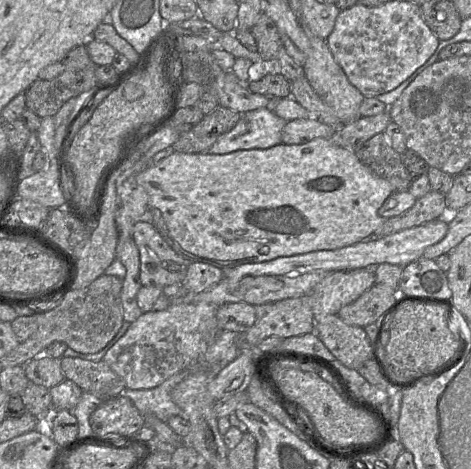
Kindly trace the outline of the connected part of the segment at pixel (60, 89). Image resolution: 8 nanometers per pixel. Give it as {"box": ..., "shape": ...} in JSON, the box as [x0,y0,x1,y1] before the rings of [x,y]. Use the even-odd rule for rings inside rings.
{"box":[25,44,101,118],"shape":[[[85,44],[74,47],[62,62],[64,71],[59,76],[51,80],[38,78],[25,90],[26,107],[40,118],[54,117],[71,98],[77,97],[77,103],[101,87],[95,74],[97,65],[91,60]]]}

